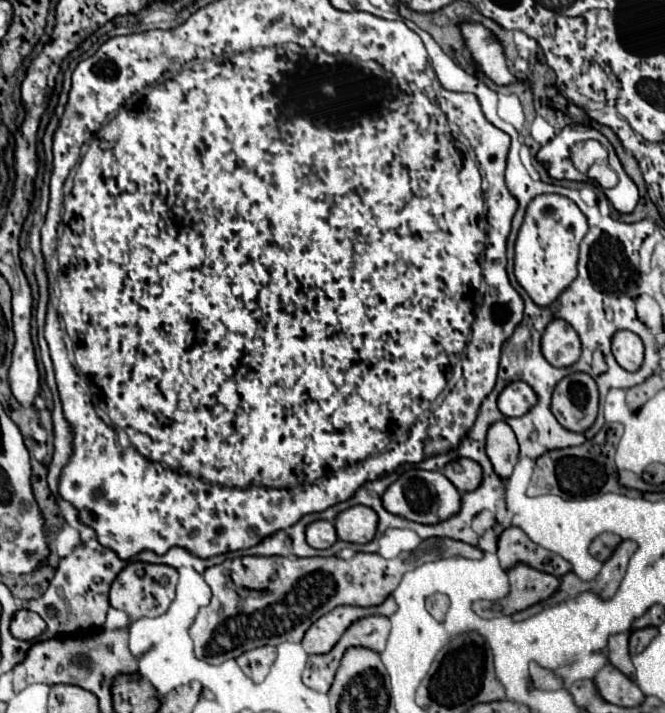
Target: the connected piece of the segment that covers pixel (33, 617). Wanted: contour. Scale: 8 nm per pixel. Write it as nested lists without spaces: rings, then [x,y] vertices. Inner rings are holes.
[[[19,610],[13,620],[11,620],[11,634],[19,640],[25,642],[33,642],[37,640],[41,634],[45,632],[45,622],[39,614],[31,612],[31,610]]]

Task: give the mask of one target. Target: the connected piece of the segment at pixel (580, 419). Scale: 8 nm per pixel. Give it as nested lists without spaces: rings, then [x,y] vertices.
[[[569,374],[565,376],[551,400],[551,412],[557,422],[571,432],[585,432],[597,418],[599,392],[597,384],[589,374]]]

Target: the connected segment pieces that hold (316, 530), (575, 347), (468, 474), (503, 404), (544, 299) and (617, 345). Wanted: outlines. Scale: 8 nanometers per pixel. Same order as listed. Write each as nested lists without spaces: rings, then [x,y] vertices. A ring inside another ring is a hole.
[[[317,520],[307,526],[307,542],[313,548],[331,548],[337,542],[335,526],[327,520]]]
[[[553,320],[541,338],[541,352],[555,368],[567,368],[581,356],[581,342],[577,332],[565,320]]]
[[[459,458],[451,464],[447,464],[443,468],[443,474],[455,484],[455,488],[465,494],[465,492],[473,492],[479,484],[481,484],[481,478],[483,478],[483,472],[481,472],[481,466],[469,458]]]
[[[511,382],[499,394],[499,410],[507,418],[525,416],[537,404],[537,394],[525,382]]]
[[[543,194],[529,204],[515,242],[515,276],[537,306],[551,306],[577,278],[579,242],[585,234],[587,218],[569,198]]]
[[[621,330],[613,336],[613,356],[629,372],[637,372],[643,362],[643,342],[637,334]]]

